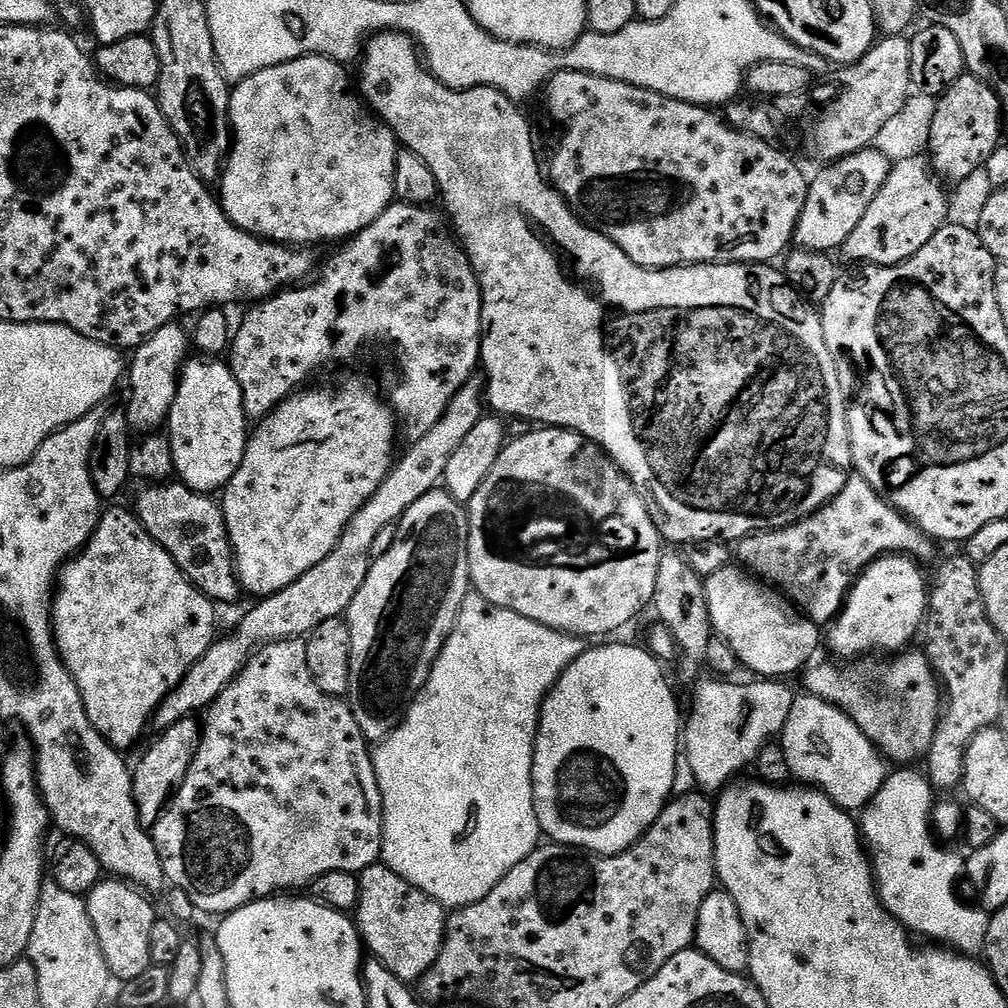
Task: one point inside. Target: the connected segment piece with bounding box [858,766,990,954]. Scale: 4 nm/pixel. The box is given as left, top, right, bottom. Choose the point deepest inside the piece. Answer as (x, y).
(915, 879)

